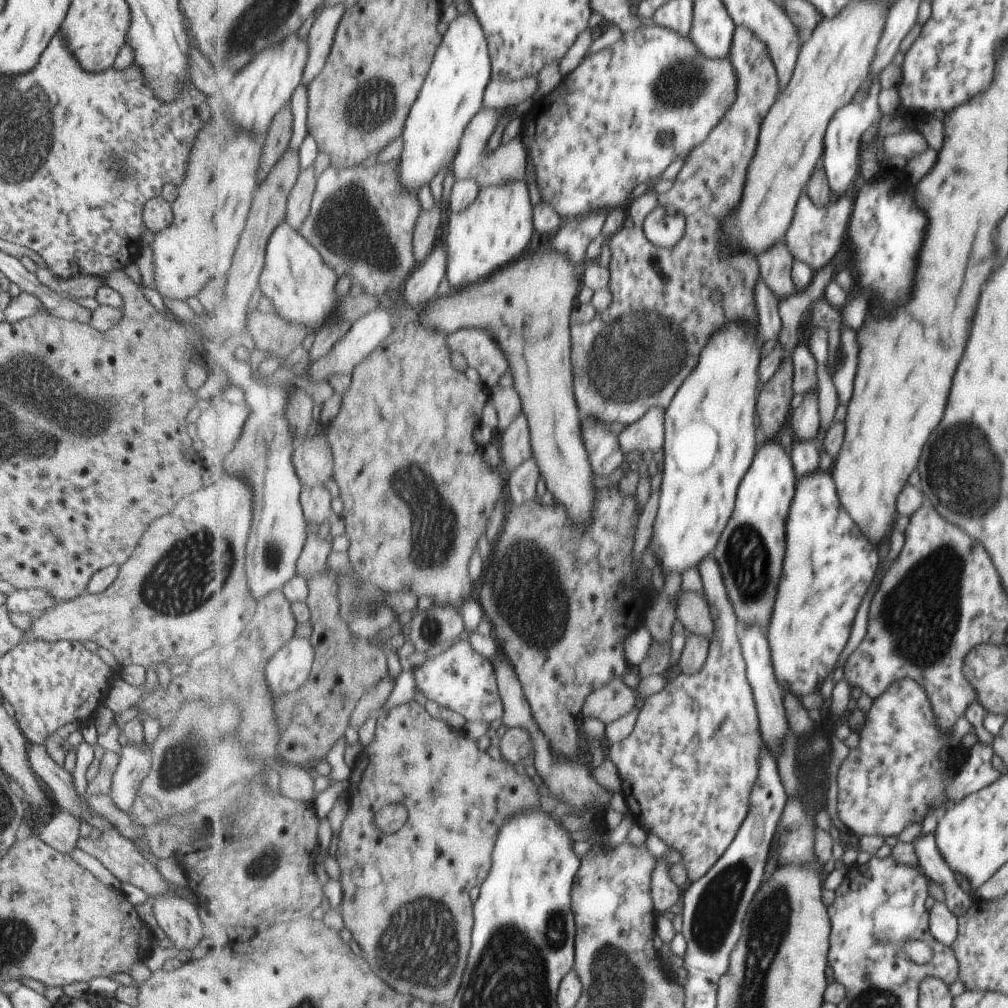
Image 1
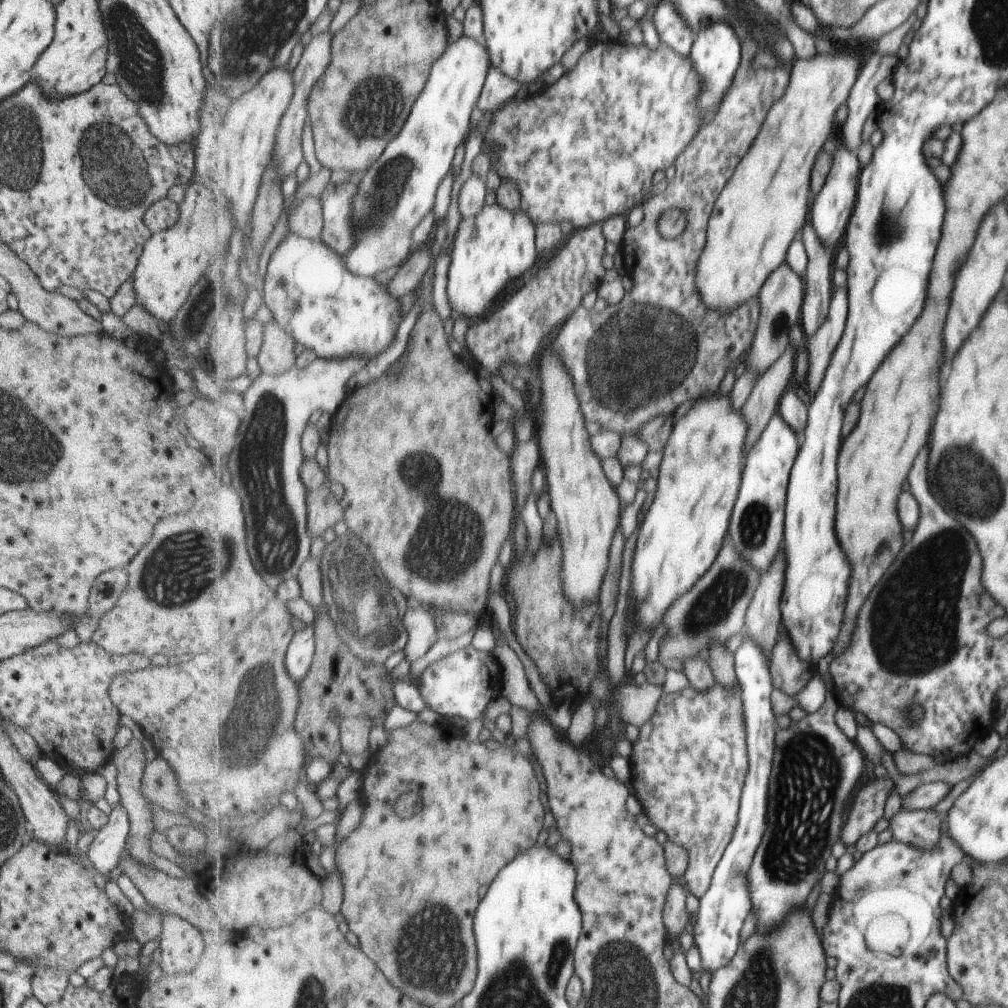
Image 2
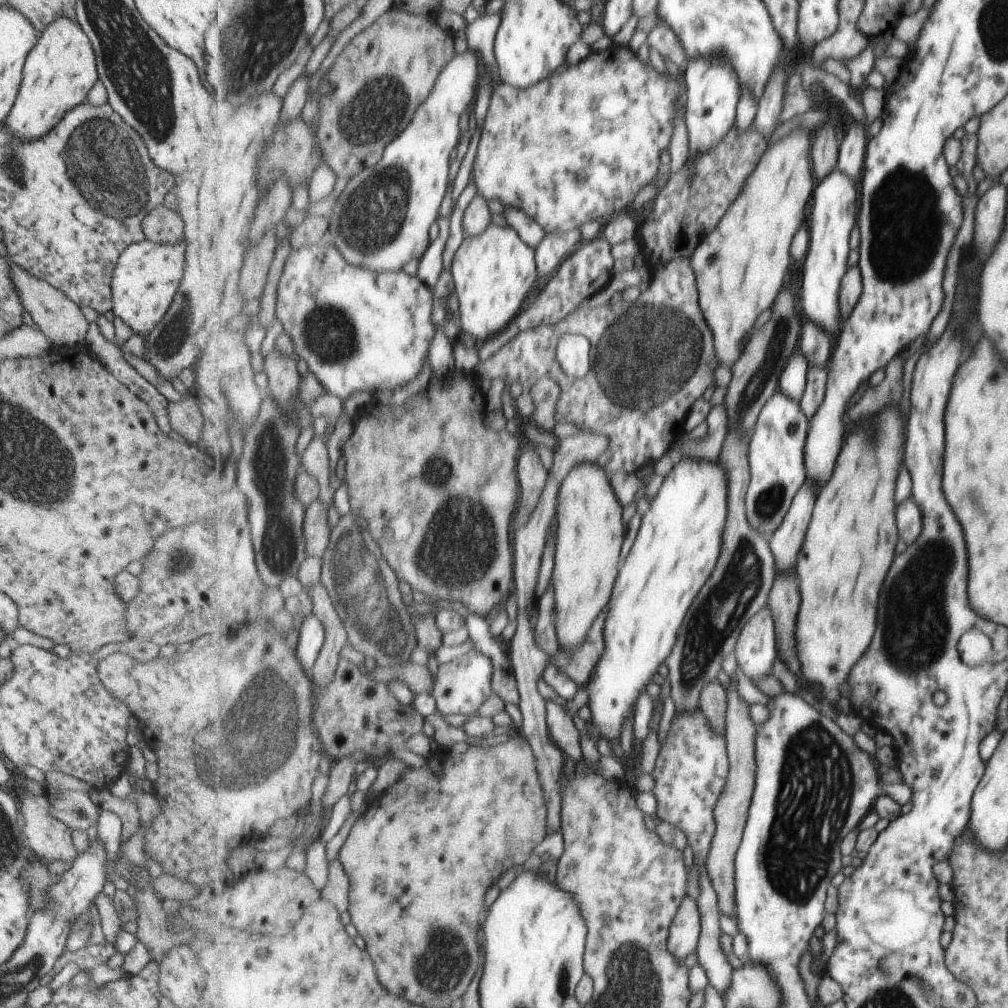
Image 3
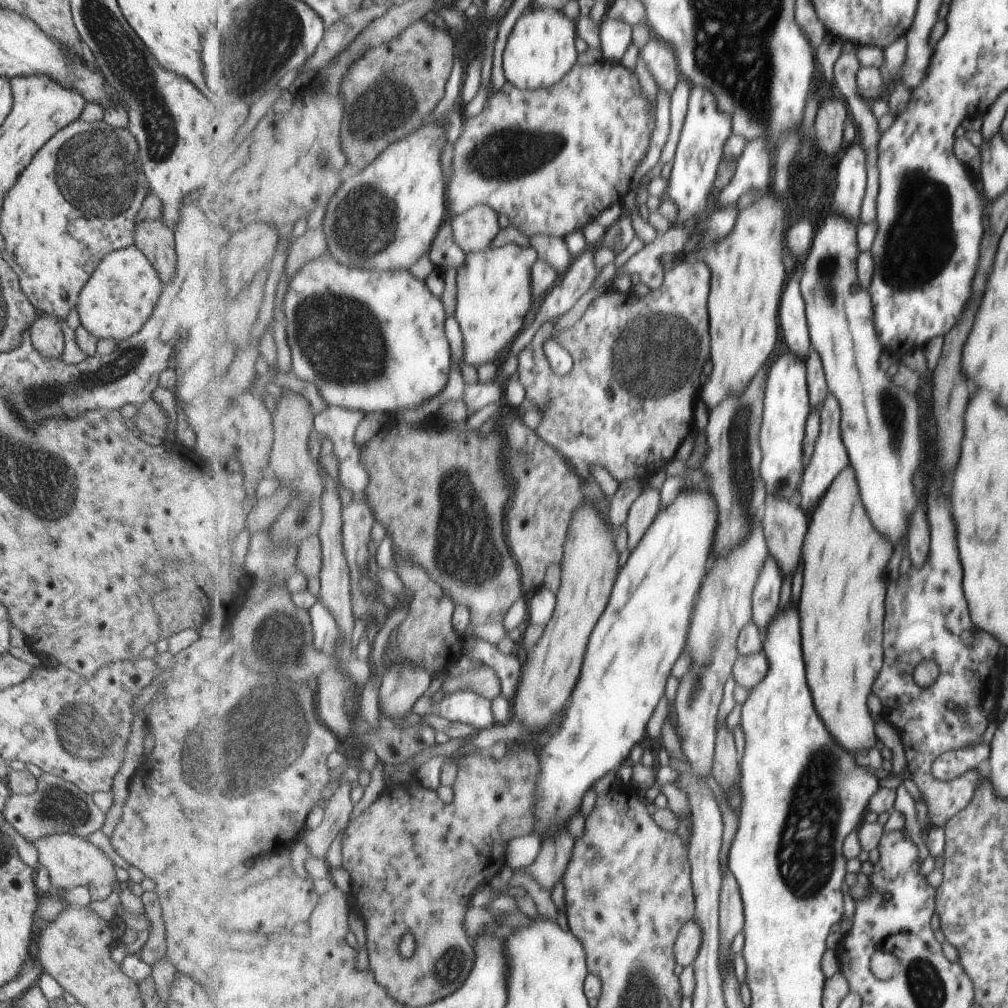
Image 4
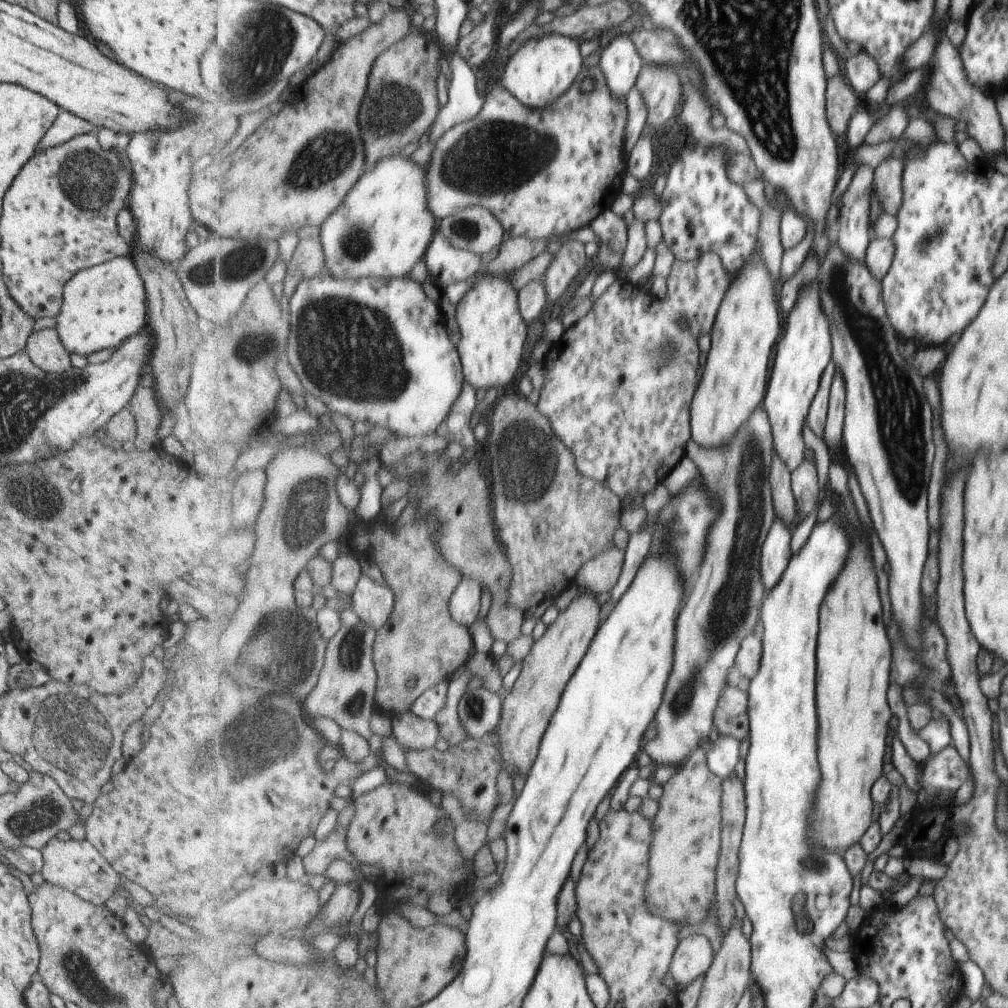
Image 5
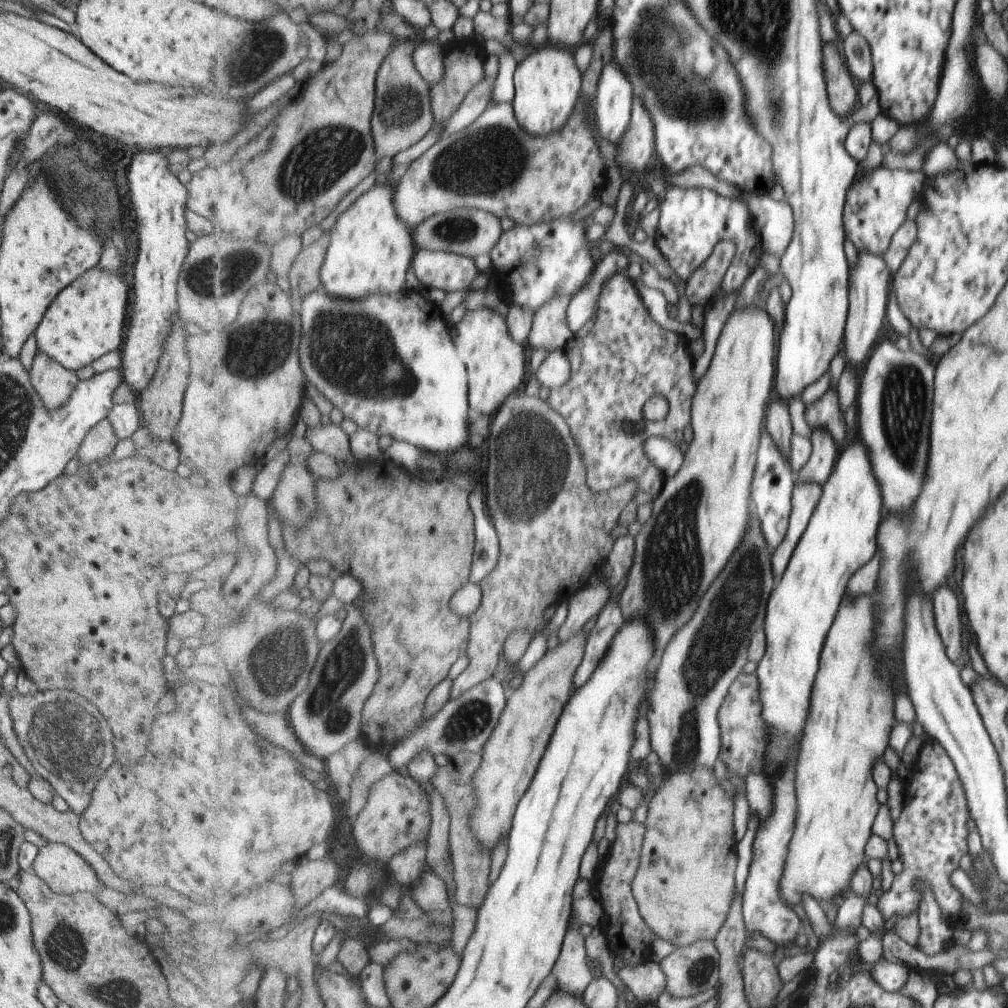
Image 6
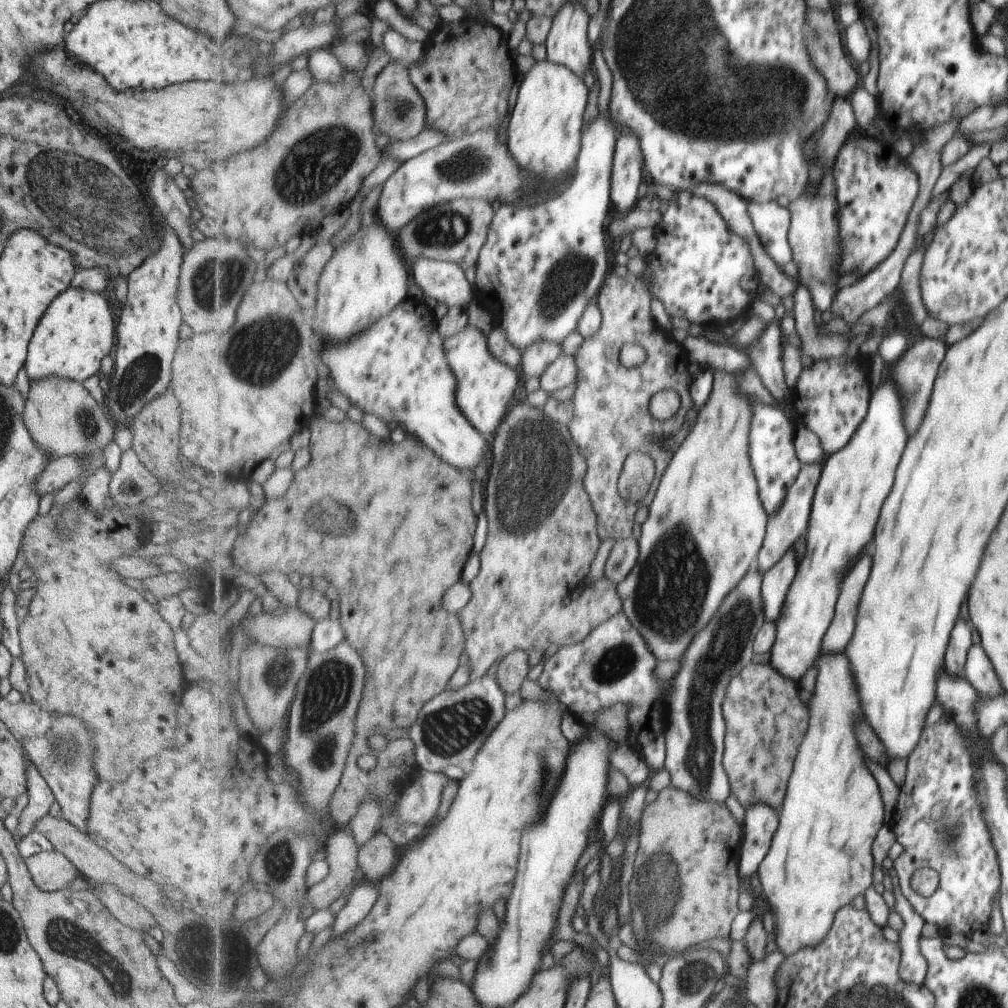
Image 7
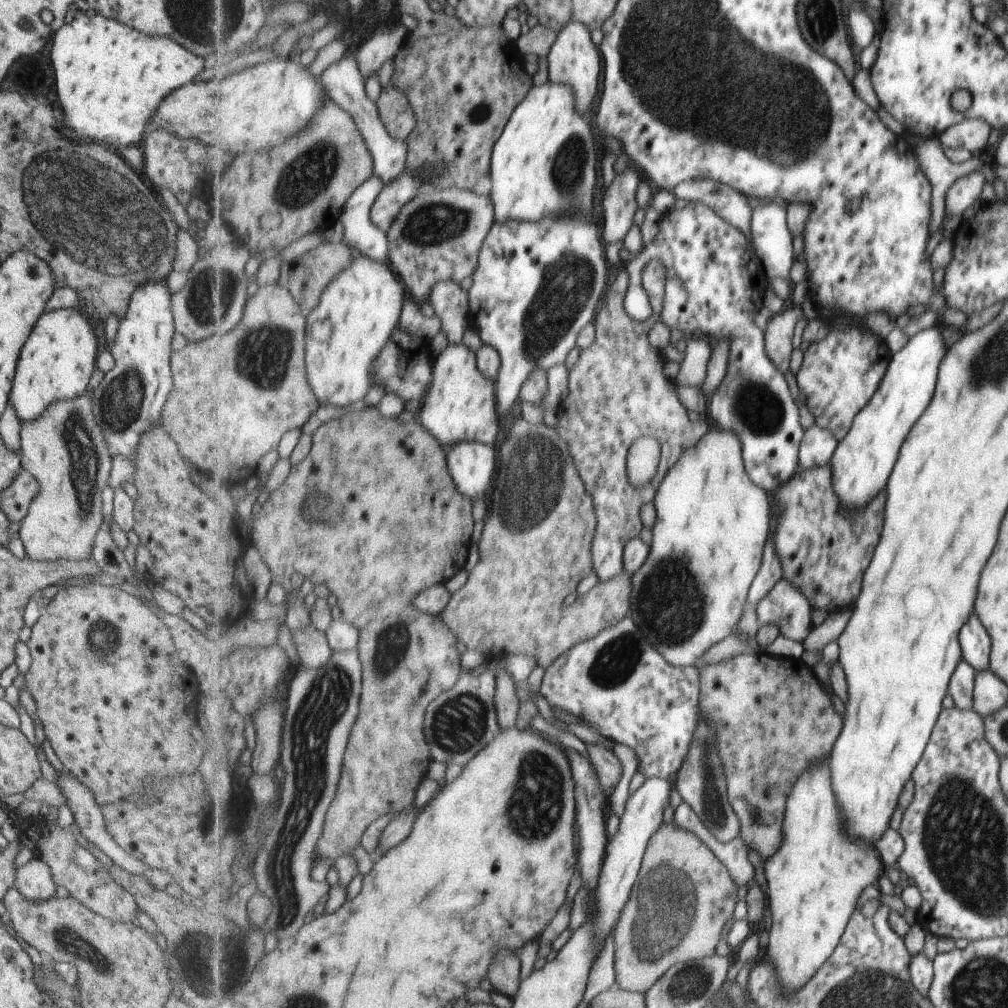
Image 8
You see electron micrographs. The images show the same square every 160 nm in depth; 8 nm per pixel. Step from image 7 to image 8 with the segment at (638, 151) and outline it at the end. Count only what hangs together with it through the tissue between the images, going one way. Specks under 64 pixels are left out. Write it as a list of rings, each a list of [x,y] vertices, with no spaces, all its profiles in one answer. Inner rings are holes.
[[[628,168],[617,174],[613,182],[605,188],[603,196],[604,228],[602,238],[605,244],[623,242],[633,228],[633,218],[639,210],[637,186],[641,176],[635,168]]]

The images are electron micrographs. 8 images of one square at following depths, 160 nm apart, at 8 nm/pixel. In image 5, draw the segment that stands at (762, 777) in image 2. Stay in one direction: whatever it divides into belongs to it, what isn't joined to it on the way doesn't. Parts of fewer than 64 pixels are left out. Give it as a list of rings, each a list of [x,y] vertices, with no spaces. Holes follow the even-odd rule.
[[[778,515],[766,538],[760,562],[760,573],[767,594],[779,584],[792,560],[791,529]]]

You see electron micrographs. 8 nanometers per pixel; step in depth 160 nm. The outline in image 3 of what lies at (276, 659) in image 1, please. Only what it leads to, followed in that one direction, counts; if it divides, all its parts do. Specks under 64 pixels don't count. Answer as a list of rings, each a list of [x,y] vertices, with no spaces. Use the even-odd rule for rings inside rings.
[[[315,614],[307,616],[299,629],[295,656],[309,676],[324,648],[325,639],[326,630],[321,619]]]

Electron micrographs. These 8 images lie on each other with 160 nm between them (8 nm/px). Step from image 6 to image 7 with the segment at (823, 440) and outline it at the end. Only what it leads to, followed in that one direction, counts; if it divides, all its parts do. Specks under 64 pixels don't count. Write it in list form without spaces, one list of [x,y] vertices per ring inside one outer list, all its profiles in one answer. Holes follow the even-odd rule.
[[[814,462],[806,464],[800,470],[795,484],[788,490],[785,502],[782,503],[778,513],[768,519],[768,533],[766,534],[764,545],[760,550],[757,566],[759,570],[766,574],[769,572],[783,555],[793,547],[796,542],[805,536],[809,526],[809,519],[812,516],[812,504],[816,496],[816,488],[820,484],[820,478],[824,472],[824,462]]]

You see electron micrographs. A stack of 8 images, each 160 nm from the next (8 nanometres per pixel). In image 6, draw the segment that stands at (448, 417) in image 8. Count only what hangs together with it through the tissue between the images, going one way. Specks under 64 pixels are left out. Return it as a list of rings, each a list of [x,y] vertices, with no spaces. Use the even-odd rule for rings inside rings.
[[[477,308],[465,312],[453,329],[460,356],[468,367],[468,389],[473,415],[487,414],[493,417],[501,405],[519,390],[525,380],[525,350],[514,341],[508,325],[508,317],[491,308]]]

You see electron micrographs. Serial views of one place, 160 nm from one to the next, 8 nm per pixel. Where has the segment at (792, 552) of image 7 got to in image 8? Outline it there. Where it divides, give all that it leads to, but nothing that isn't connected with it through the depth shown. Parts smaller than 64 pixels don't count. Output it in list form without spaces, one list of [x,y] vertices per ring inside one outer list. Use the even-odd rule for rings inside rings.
[[[784,576],[757,604],[755,613],[758,623],[777,625],[781,635],[802,643],[815,628],[812,608],[810,600]]]

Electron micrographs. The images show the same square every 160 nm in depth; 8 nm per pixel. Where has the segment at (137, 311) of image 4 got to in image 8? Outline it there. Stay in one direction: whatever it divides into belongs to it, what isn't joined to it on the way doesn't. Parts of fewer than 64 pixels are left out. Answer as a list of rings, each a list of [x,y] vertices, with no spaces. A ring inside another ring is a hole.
[[[78,307],[45,311],[37,319],[21,347],[7,396],[20,425],[41,418],[53,402],[73,400],[89,391],[89,377],[98,353],[91,323],[92,320],[81,314]]]

